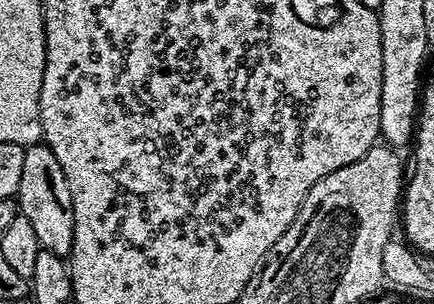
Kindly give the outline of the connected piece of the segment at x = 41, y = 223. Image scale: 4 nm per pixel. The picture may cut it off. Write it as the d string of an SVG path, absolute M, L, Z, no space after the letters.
M47 144L24 147L19 202L19 213L30 220L34 233L38 236L40 249L61 256L71 255L74 244L74 208L70 200L70 184L66 184L66 172L62 172L58 156L54 156Z

